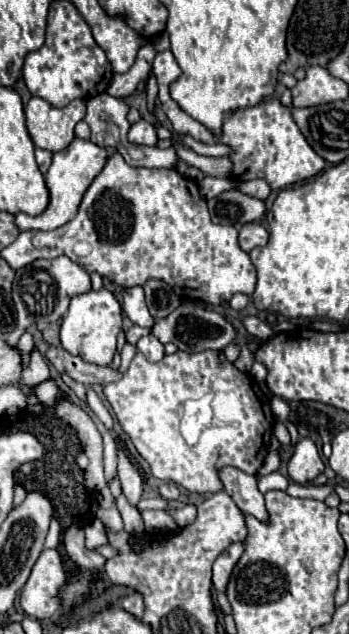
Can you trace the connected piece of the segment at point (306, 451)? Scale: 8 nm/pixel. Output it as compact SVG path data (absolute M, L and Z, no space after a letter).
M303 438L295 446L295 452L287 464L289 478L295 480L297 484L307 484L315 476L319 476L323 470L325 470L325 464L321 460L317 444L311 438Z

